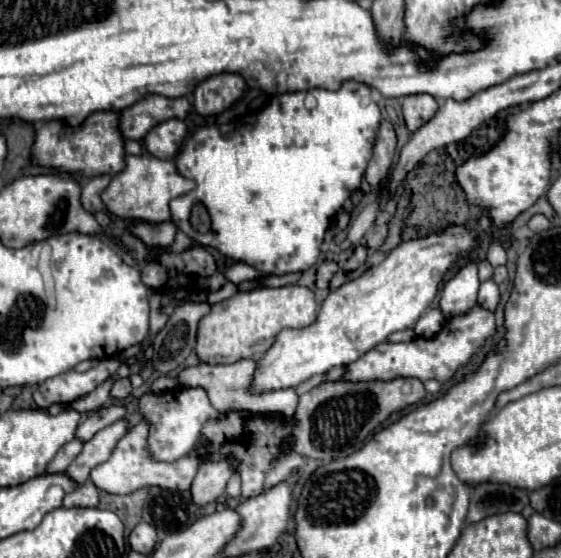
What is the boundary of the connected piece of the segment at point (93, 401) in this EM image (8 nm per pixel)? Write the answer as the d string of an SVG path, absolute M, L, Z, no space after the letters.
M106 380L102 382L96 390L92 390L90 394L86 394L84 398L78 398L74 400L70 406L78 412L94 412L98 408L102 408L104 404L110 402L110 388L112 388L112 382L114 380Z

